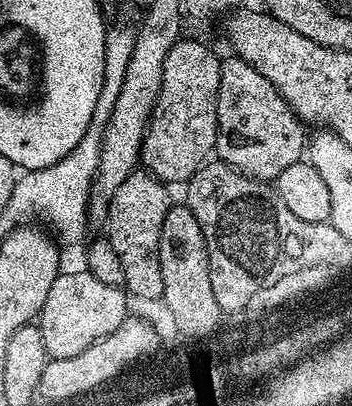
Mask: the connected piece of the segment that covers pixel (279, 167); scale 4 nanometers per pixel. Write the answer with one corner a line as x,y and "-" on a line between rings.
238,56
221,65
221,84
217,104
219,134
215,138
218,157
250,178
270,183
289,164
300,161
305,154
304,123
293,113
283,94
257,68

